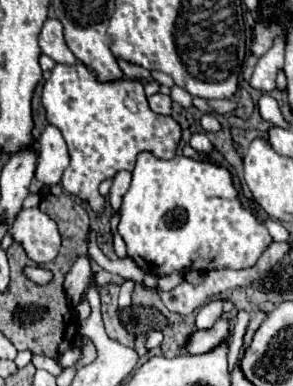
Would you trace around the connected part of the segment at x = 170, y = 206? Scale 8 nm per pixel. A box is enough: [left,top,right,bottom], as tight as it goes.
[118,151,272,275]

